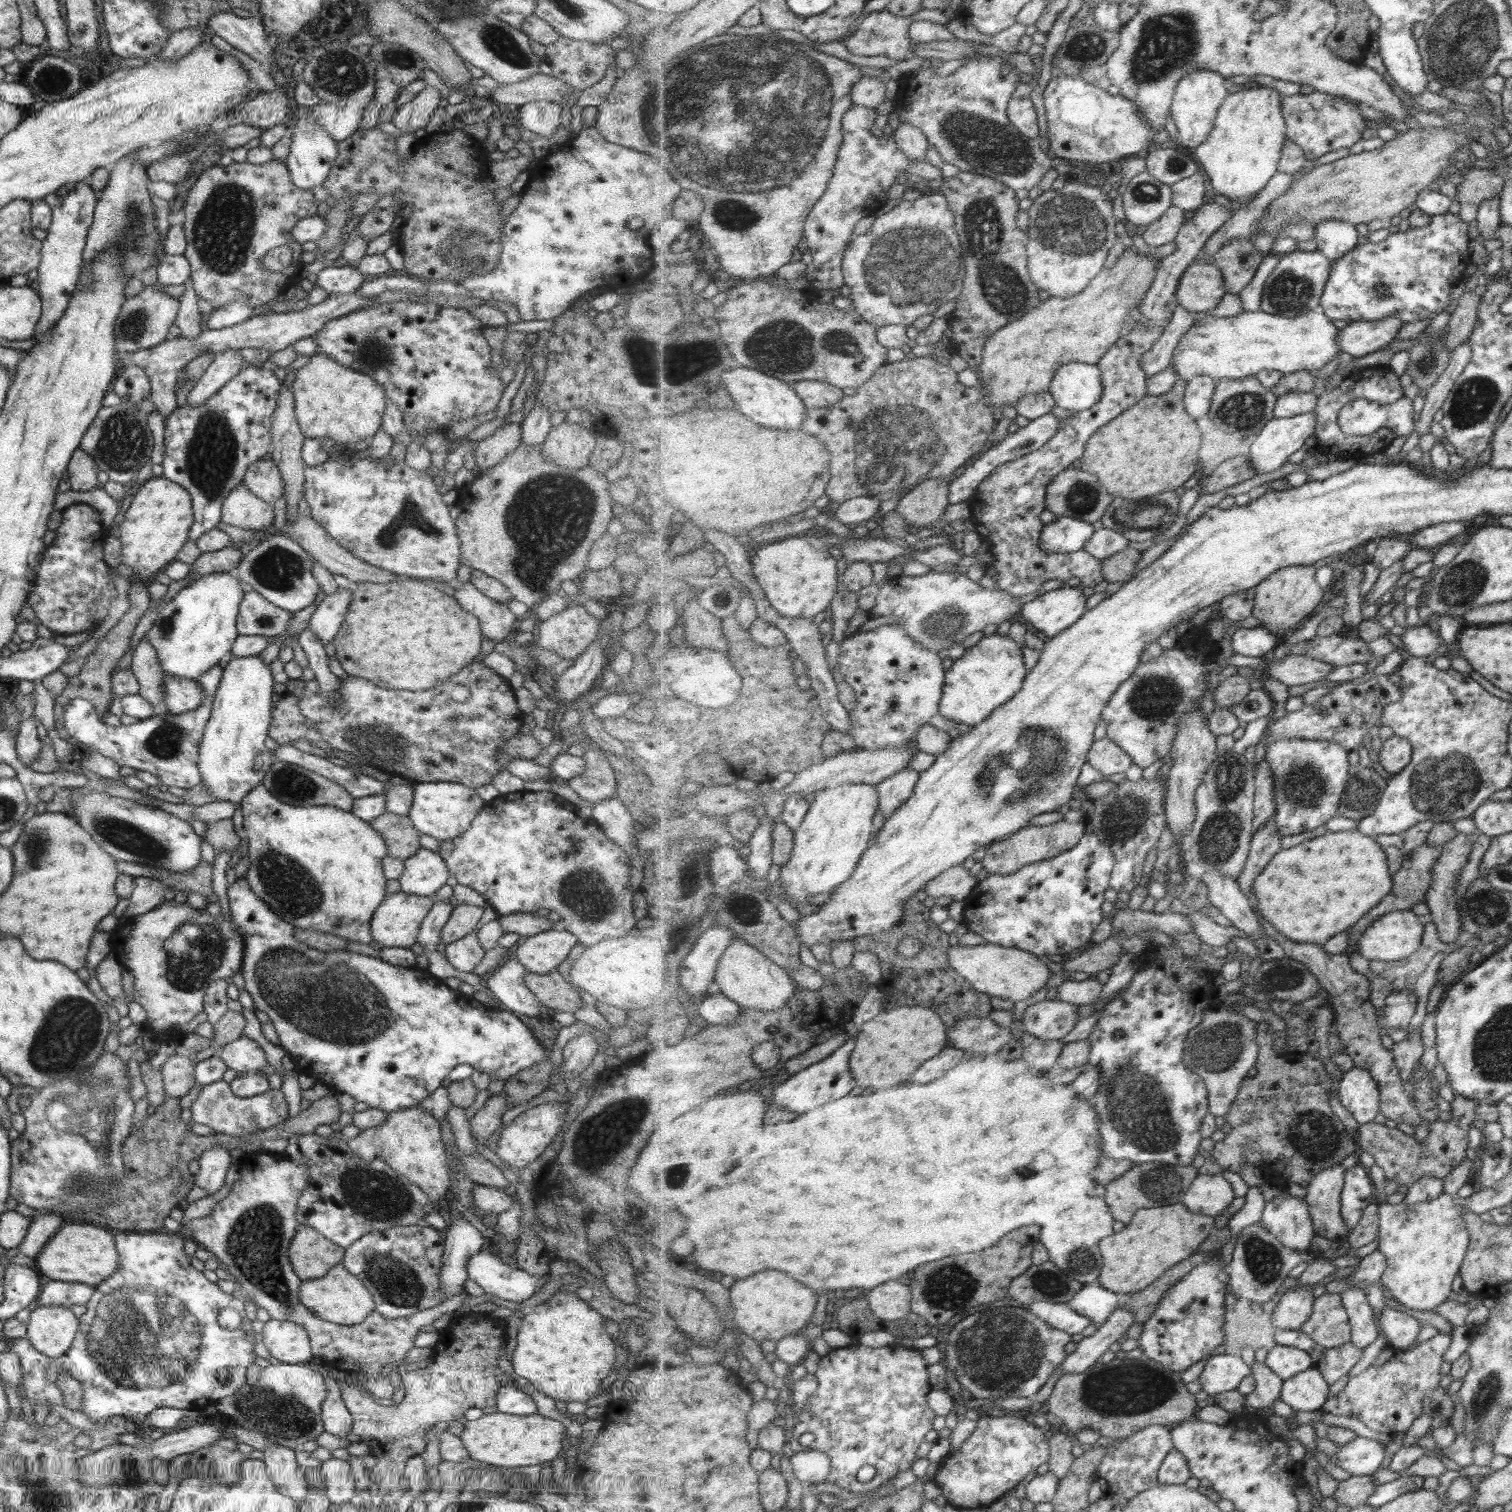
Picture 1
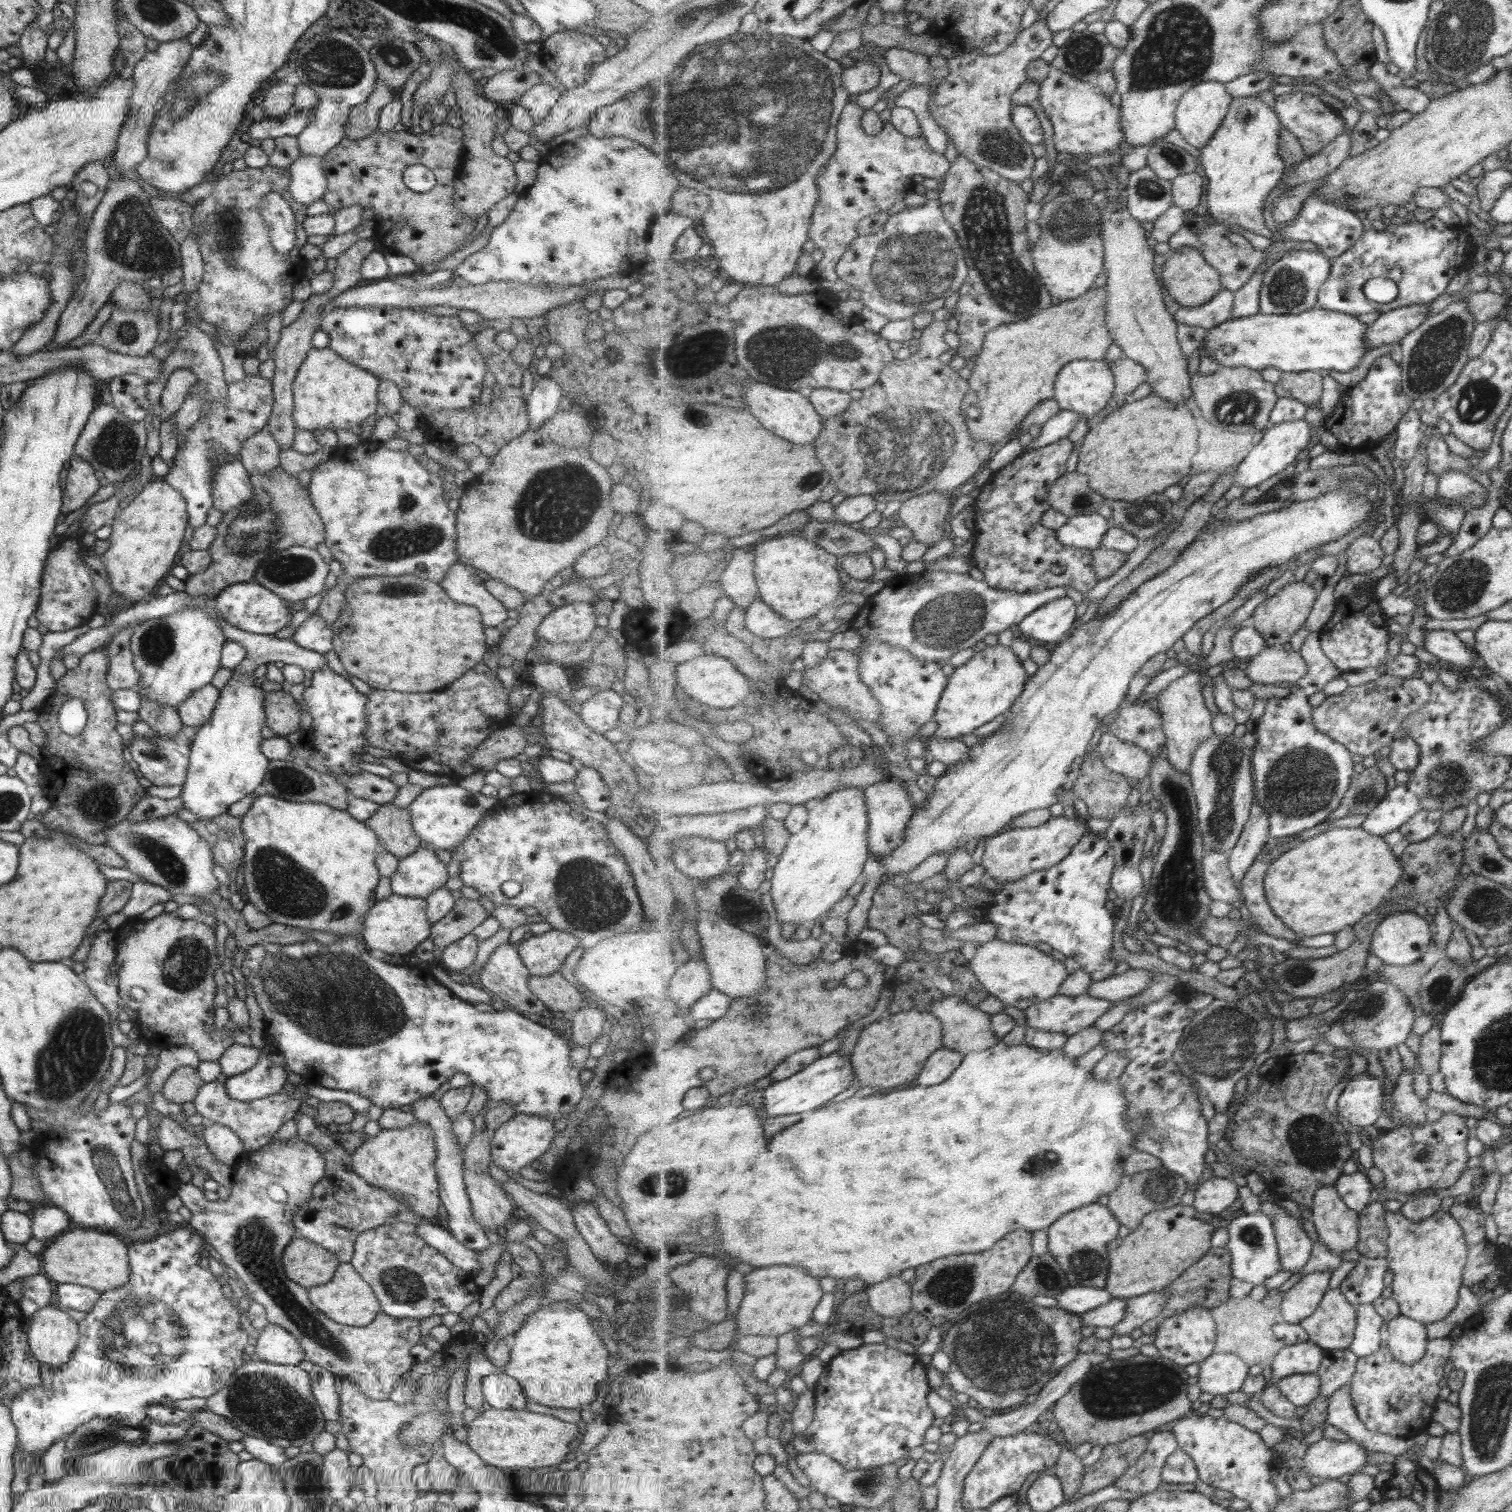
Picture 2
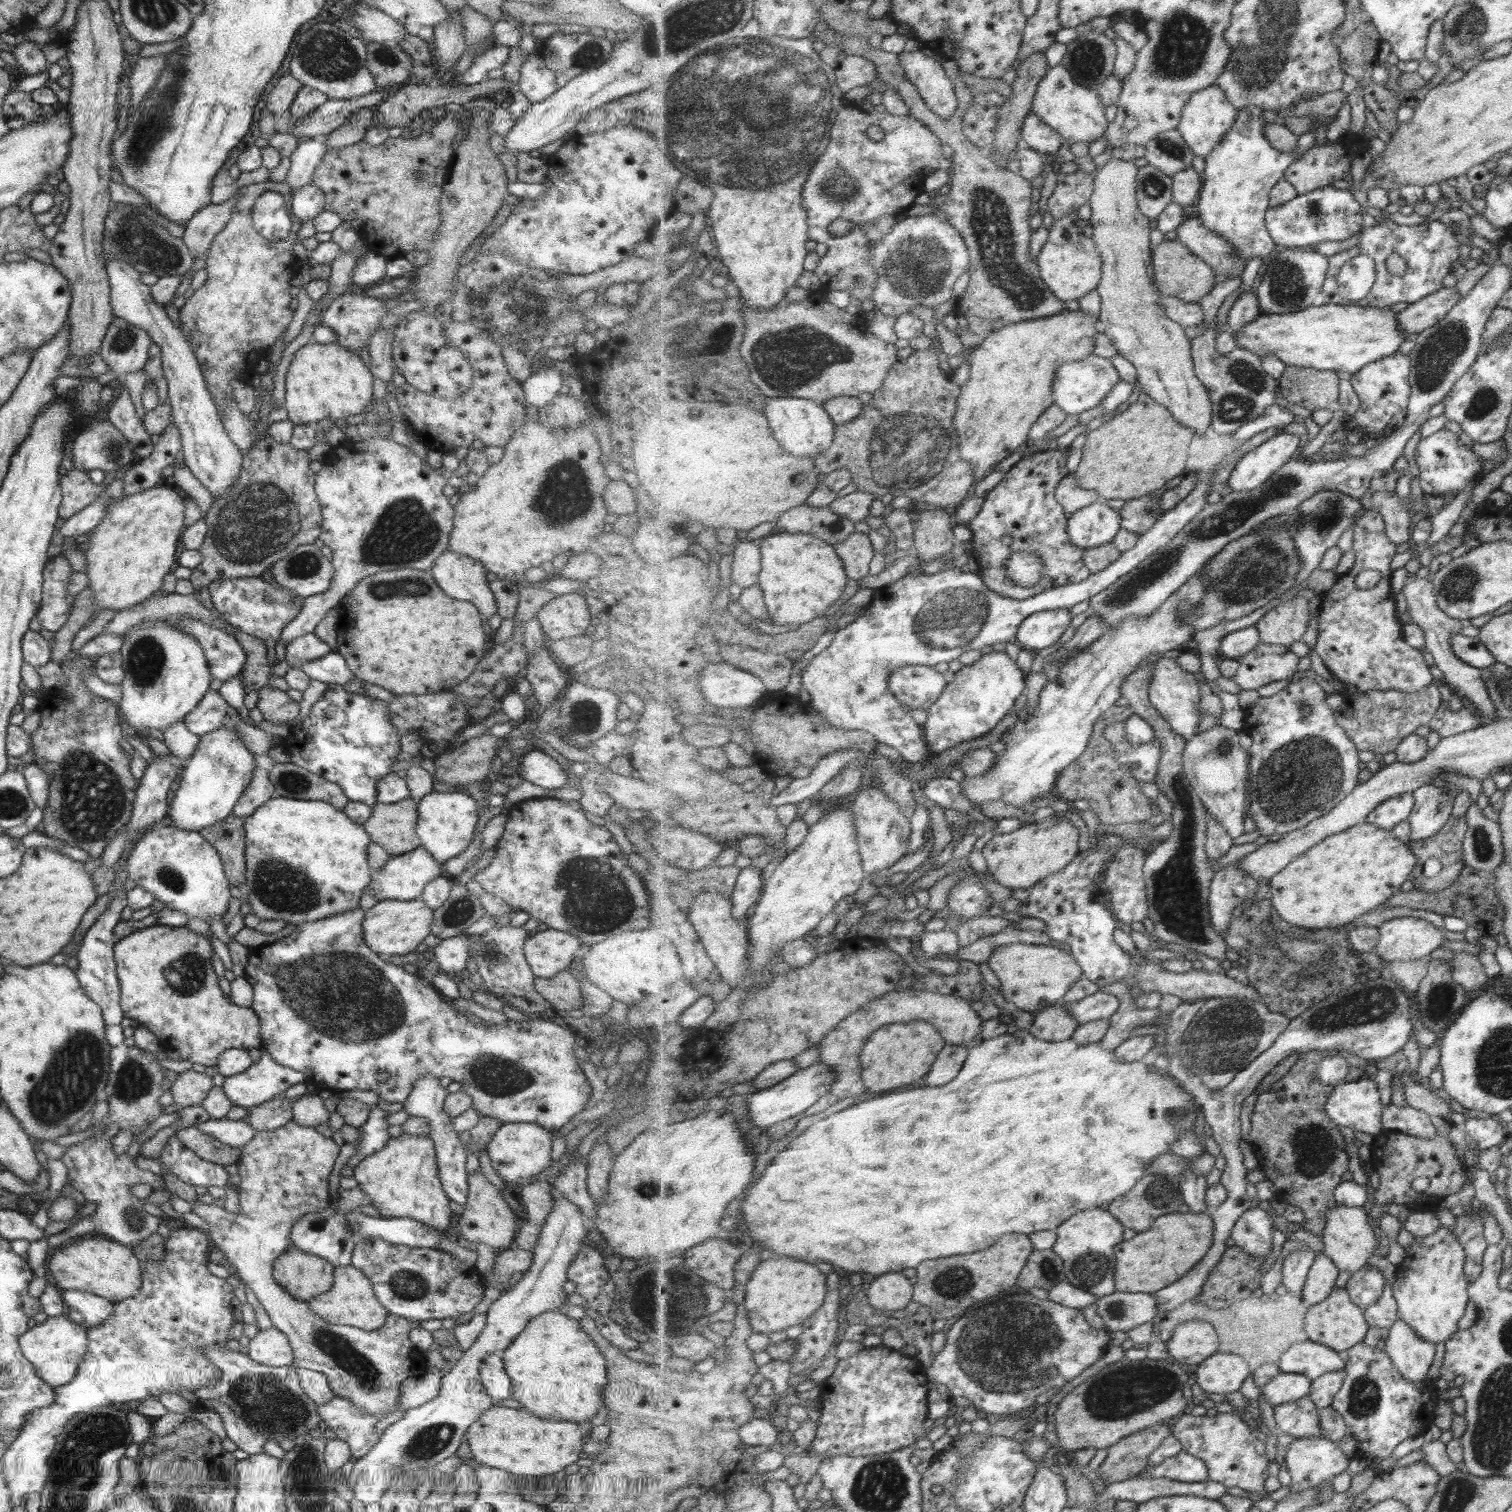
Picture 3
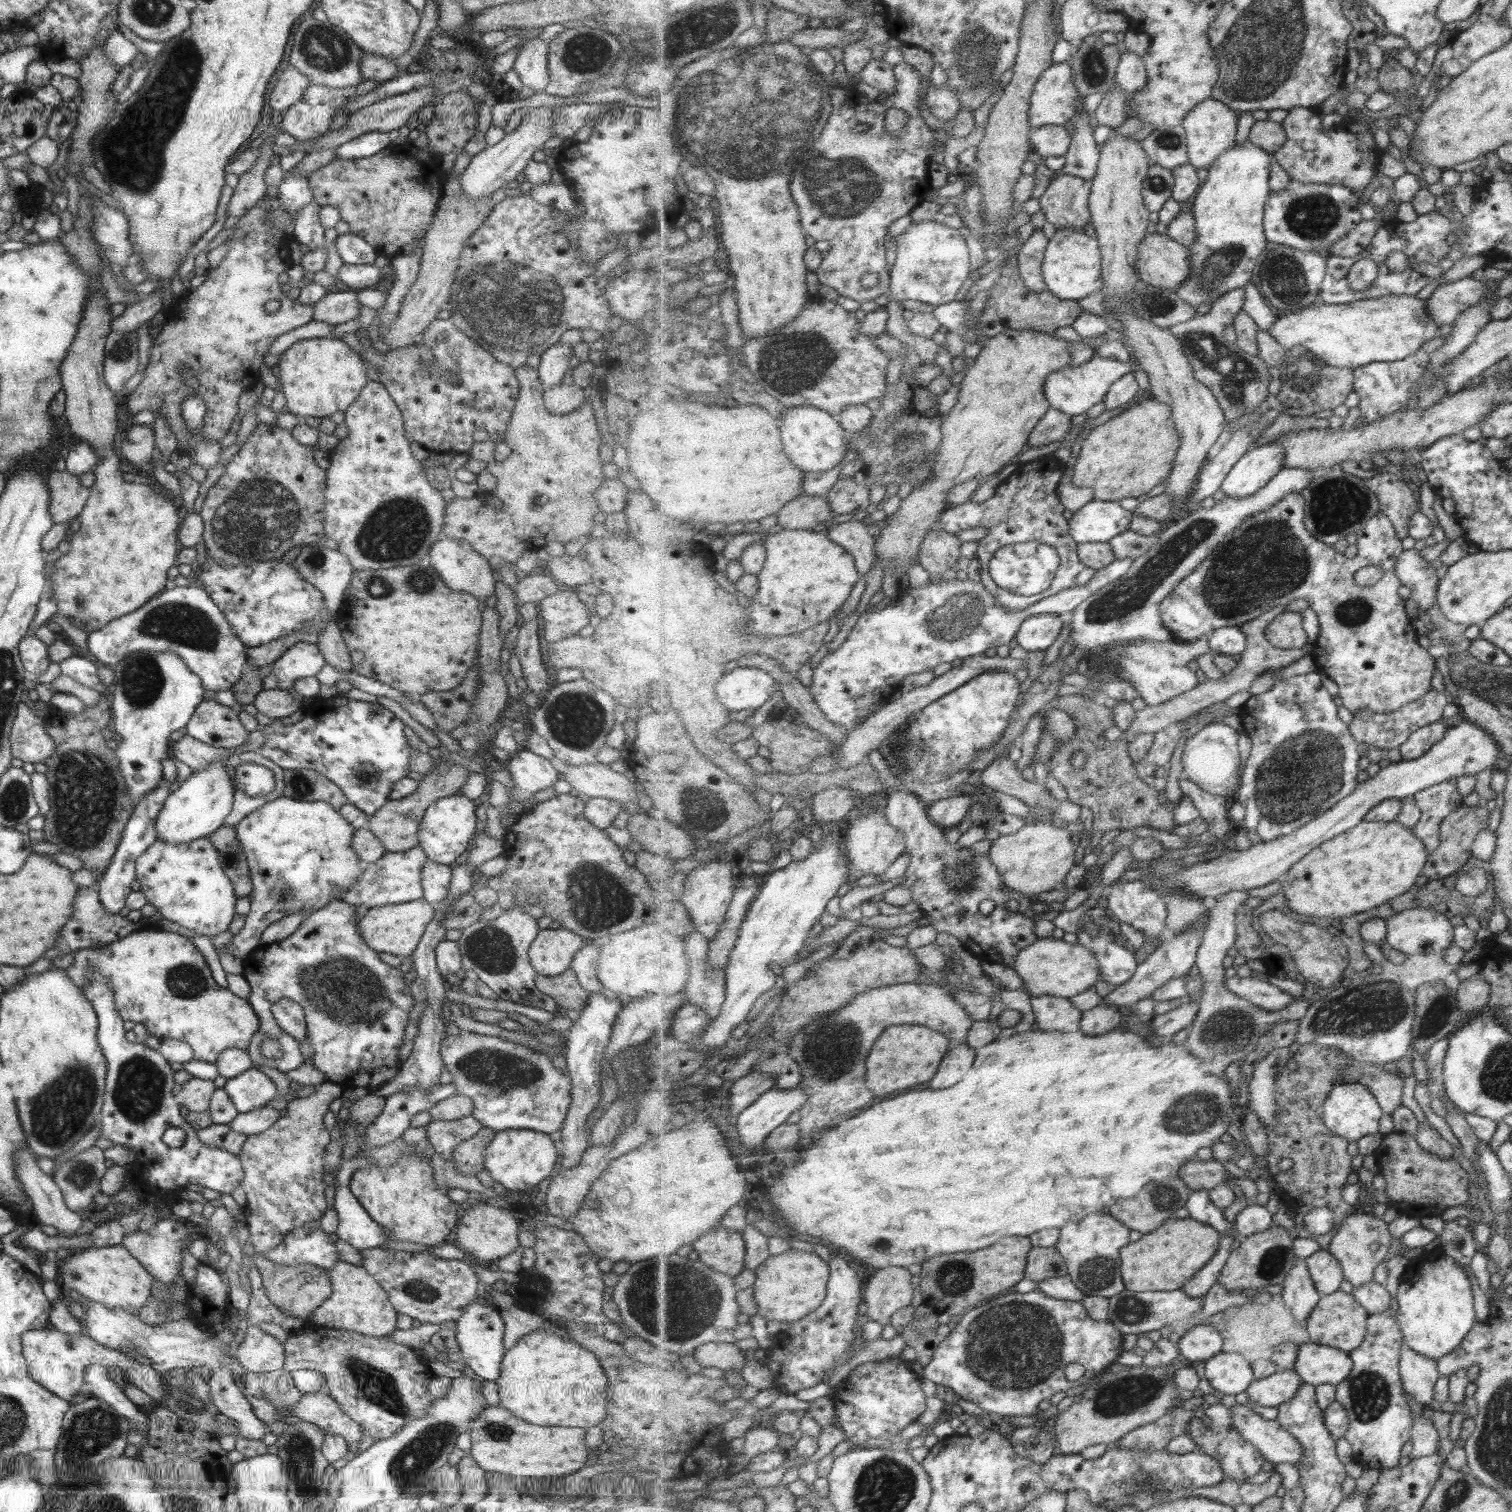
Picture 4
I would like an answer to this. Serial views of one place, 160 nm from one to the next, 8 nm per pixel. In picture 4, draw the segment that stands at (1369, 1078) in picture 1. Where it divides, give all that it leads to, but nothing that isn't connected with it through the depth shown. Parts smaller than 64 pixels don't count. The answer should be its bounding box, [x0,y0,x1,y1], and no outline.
[1324,1082,1383,1142]

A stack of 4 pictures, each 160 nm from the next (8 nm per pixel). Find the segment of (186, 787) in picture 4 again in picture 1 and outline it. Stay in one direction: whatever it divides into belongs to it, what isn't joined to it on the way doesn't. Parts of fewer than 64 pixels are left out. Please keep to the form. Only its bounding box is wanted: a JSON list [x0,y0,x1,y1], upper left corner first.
[198,655,273,836]

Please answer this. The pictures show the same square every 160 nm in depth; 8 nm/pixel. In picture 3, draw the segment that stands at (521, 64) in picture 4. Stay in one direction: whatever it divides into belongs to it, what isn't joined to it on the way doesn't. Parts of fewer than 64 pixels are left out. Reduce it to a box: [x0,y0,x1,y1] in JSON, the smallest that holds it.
[517,52,558,105]

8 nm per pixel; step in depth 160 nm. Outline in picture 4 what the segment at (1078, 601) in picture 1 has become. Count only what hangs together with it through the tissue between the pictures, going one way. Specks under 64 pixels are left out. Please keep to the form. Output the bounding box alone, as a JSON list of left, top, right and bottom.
[1014,614,1065,651]

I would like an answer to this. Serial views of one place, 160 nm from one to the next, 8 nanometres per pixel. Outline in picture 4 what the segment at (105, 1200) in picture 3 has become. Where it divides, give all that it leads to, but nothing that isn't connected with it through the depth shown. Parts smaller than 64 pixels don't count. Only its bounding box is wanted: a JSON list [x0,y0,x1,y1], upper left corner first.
[120,1216,189,1285]

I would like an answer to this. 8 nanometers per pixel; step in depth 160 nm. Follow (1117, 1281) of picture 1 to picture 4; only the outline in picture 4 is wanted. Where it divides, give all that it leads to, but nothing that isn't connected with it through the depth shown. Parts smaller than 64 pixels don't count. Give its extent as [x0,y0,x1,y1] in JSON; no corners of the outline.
[1122,1217,1221,1292]

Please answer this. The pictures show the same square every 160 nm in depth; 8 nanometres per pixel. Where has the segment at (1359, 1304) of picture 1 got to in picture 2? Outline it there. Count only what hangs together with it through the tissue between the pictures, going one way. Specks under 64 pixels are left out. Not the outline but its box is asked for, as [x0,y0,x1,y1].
[1350,1303,1385,1357]

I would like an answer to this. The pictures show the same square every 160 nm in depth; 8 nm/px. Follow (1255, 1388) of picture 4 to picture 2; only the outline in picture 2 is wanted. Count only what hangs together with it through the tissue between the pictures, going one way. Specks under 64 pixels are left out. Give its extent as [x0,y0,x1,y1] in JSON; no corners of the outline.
[1276,1373,1322,1407]

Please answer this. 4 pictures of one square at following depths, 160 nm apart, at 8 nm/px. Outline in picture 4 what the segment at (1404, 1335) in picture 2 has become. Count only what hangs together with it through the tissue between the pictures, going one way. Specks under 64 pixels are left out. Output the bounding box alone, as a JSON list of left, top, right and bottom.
[1400,1342,1441,1408]

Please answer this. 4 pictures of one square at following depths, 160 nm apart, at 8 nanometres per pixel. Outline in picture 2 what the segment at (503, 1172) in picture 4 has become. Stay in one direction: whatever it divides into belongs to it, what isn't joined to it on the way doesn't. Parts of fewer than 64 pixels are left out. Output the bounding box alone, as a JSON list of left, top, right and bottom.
[489,1113,556,1171]

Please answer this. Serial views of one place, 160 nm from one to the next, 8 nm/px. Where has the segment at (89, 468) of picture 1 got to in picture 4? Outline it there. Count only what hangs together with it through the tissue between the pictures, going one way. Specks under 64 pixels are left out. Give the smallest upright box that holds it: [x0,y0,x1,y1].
[46,469,89,525]

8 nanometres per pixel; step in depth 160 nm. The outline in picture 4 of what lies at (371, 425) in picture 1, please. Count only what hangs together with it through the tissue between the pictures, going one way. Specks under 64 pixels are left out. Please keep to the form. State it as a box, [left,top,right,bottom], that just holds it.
[277,337,368,423]

